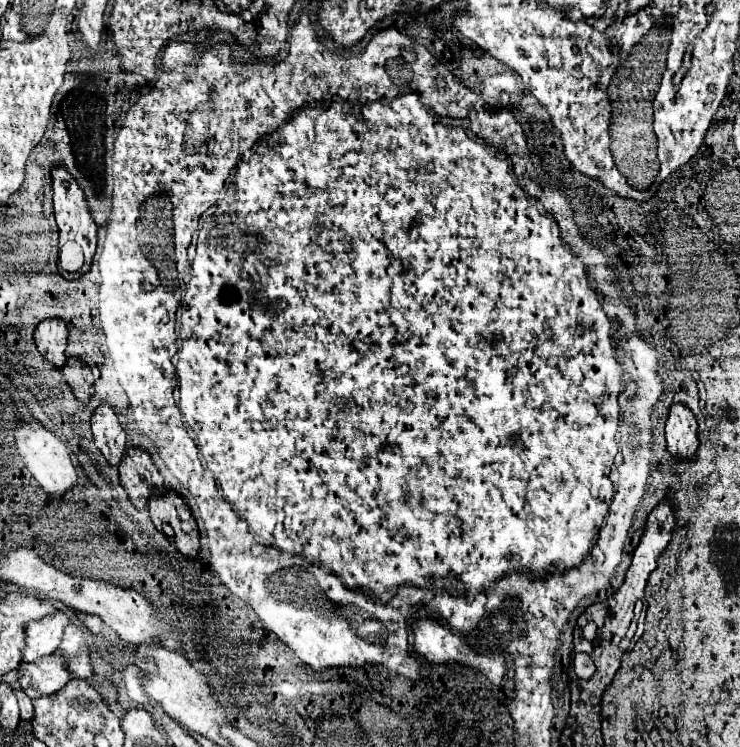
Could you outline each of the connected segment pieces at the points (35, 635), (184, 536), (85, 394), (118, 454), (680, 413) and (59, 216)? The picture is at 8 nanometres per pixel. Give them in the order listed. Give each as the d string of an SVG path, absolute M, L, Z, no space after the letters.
M52 612L42 620L32 620L26 624L26 646L22 650L24 662L34 662L42 656L54 654L62 638L64 626L70 624L70 618L62 612Z
M166 492L166 494L162 494L162 498L154 498L154 502L150 502L148 512L150 512L150 518L158 532L162 532L164 524L172 526L172 530L176 534L174 544L184 556L194 558L202 550L198 526L192 518L188 506L184 504L182 496L174 494L174 492Z
M68 358L66 366L62 368L62 374L68 382L68 386L72 388L74 396L80 400L82 406L86 406L94 394L94 376L92 370L82 364L82 360L78 358Z
M100 406L92 416L92 432L96 448L104 454L110 466L118 466L126 454L126 432L110 406Z
M672 404L670 418L666 422L666 442L672 454L678 454L682 458L694 456L698 448L698 436L694 426L694 414L682 404Z
M56 168L52 172L54 178L54 210L56 210L56 222L60 228L60 246L66 242L78 242L84 250L86 262L80 270L80 274L90 268L96 252L96 224L90 218L88 206L84 202L80 186L66 174L66 170Z

